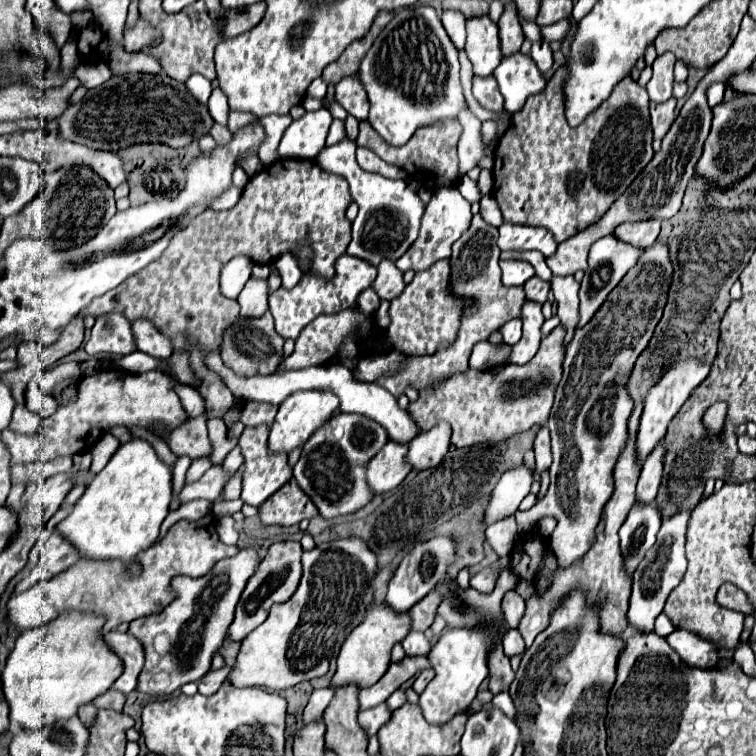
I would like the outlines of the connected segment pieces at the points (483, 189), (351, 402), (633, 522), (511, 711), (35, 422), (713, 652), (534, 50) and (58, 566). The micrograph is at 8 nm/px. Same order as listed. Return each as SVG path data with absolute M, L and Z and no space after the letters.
M483 169L481 171L481 174L477 182L478 182L479 190L481 192L482 197L487 194L490 194L493 186L492 171L488 169Z
M211 352L205 356L205 364L215 370L225 384L231 388L231 392L235 396L241 396L245 400L257 400L257 402L271 402L271 404L281 404L291 392L299 392L299 390L329 390L335 396L339 396L343 412L357 412L363 414L375 422L379 422L387 434L389 440L405 444L409 442L415 434L421 432L419 424L413 420L413 416L409 416L407 410L401 410L397 406L397 400L379 384L359 384L359 380L353 378L353 372L341 364L333 364L333 366L315 366L315 368L303 368L303 370L293 370L293 372L283 372L283 374L271 374L271 376L251 376L251 378L241 378L235 372L231 372L227 366L223 366L219 352Z
M635 504L619 530L621 554L627 568L627 576L633 576L635 568L643 560L645 552L655 544L657 532L661 528L661 516L653 504Z
M499 692L499 694L493 698L493 706L495 706L495 708L501 708L509 718L515 718L515 706L513 706L513 700L511 700L509 692Z
M17 404L9 428L15 432L23 432L23 434L35 434L39 430L39 422L41 418L37 414L33 414L27 406Z
M675 630L665 638L683 662L695 668L713 668L721 658L733 658L733 650L717 650L715 644L689 630Z
M535 42L531 46L531 58L541 68L541 72L549 72L551 66L553 66L553 50L551 50L551 46L547 42L543 42L543 44Z
M53 532L53 534L47 538L47 542L45 542L45 546L43 546L43 552L41 552L39 564L31 570L29 576L25 576L25 578L17 584L13 596L29 590L31 586L35 586L35 584L41 582L41 580L49 580L51 576L57 576L59 572L67 570L69 566L73 566L73 564L79 560L79 552L77 552L63 536L59 536L59 534L55 536L55 534L57 534L57 532Z

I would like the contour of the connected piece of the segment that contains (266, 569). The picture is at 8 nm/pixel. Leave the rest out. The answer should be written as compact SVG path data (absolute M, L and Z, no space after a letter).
M295 540L275 542L275 544L269 546L267 556L261 560L255 576L251 576L251 580L247 582L247 586L243 590L243 596L237 604L235 620L229 628L229 638L231 640L243 640L253 628L257 628L267 618L271 604L285 602L293 596L293 592L299 586L299 578L301 578L301 554L303 554L303 548Z

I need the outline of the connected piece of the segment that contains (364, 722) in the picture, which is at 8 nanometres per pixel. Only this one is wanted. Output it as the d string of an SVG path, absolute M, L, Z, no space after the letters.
M379 704L375 708L369 710L361 710L359 712L359 726L369 734L377 734L377 730L391 718L391 710L387 708L387 704Z

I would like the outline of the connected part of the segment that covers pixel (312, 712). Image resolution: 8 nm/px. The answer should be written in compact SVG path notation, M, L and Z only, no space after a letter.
M319 688L319 690L313 690L311 698L309 698L309 704L305 706L305 712L303 712L303 722L305 724L311 724L311 722L317 722L323 718L323 712L327 708L327 704L333 700L333 694L335 690L333 688Z

